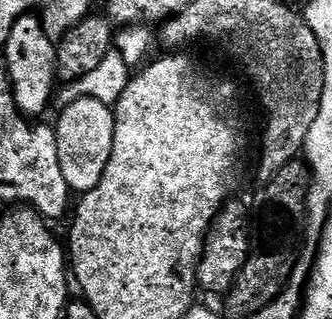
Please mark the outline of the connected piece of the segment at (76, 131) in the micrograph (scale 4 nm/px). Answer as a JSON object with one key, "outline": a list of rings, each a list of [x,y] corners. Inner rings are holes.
{"outline":[[[95,99],[70,100],[67,105],[59,120],[53,123],[57,157],[61,161],[61,173],[65,173],[65,181],[72,192],[82,193],[101,181],[101,173],[105,173],[105,165],[109,165],[109,157],[113,153],[115,113],[110,106]]]}

